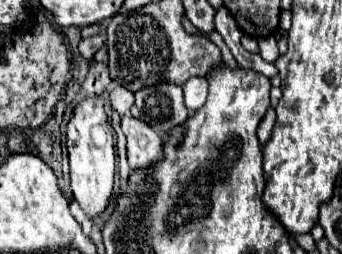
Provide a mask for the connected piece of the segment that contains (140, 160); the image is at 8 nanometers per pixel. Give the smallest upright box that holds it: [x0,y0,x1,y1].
[122,117,164,171]

